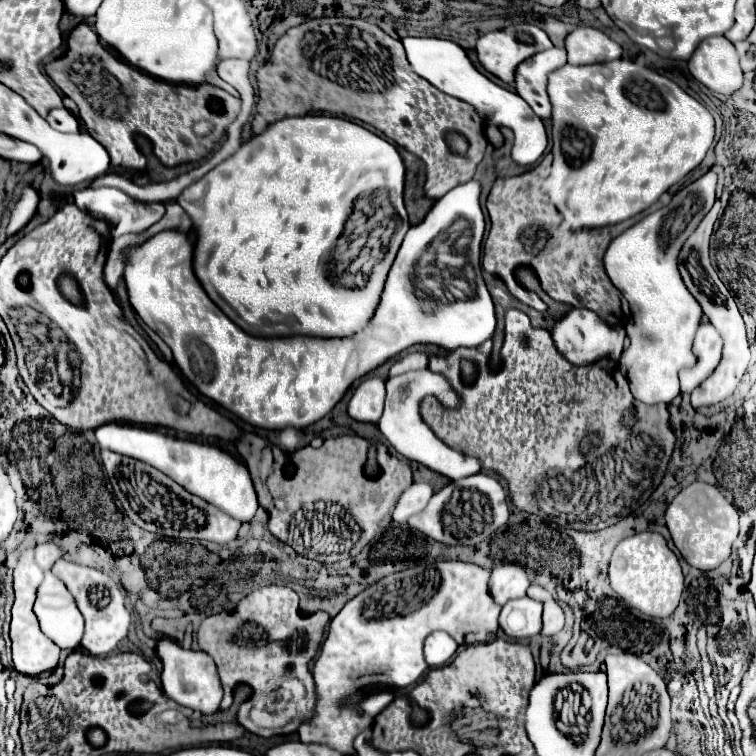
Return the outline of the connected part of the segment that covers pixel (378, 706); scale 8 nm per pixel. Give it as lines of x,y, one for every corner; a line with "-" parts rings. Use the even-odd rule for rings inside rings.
382,690
382,692
374,692
374,694
364,696
364,698
358,702
358,708
360,708
360,712
364,712
364,714
368,714
368,716
374,718
374,716
380,714
392,700
394,700
394,694
390,694
388,690

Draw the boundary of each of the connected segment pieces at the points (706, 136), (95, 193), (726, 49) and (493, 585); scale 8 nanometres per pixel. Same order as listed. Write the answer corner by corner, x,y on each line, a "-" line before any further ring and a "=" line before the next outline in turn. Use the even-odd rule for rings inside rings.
618,58
612,62
588,64
588,66
566,64
548,76
548,96
552,102
552,156
554,156
552,172
548,176
548,194
550,194
550,202
560,210
562,218
572,228
602,228
602,226
624,222
624,220
640,214
642,210
652,206
672,184
680,182
688,172
692,172
704,160
704,156
714,140
714,118
706,110
706,106
702,106
698,100
688,96
670,78
666,78
646,66
640,66
632,60
=
110,186
78,190
78,192
74,192
74,202
76,202
76,198
78,198
78,208
80,210
86,210
86,212
94,214
96,218
102,218
102,220
106,220
110,224
112,238
118,238
122,234
140,234
140,232
148,230
154,224
154,206
160,206
160,204
136,202
134,198
130,198
122,190
110,188
=
724,36
700,42
700,48
688,60
690,74
718,94
734,94
742,86
742,70
736,48
=
500,564
500,566
492,568
488,588
490,588
490,596
494,598
496,604
504,606
512,598
526,596
528,586
530,586
530,580
522,566

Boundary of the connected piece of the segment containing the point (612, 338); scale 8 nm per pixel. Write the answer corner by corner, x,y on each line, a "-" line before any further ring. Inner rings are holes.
586,308
570,310
562,320
558,320
552,326
550,334
552,334
552,340
558,348
558,352
566,360
574,362
576,366
586,366
586,364
592,364
592,362
604,357
614,357
614,361
617,362
620,358
620,352
623,351
626,337
624,327
614,328
608,326
600,316
596,316
596,312
586,310

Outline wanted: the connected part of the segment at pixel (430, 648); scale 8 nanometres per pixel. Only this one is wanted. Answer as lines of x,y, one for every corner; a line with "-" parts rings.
432,632
424,642
424,656
430,668
444,666
456,652
456,640
446,632

